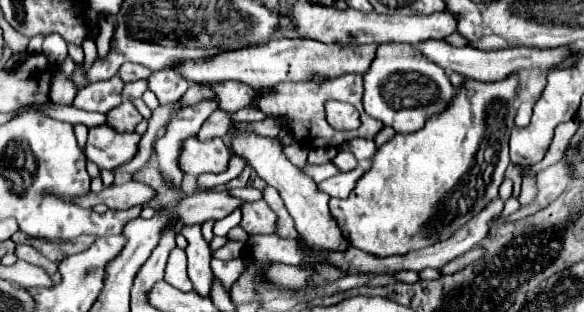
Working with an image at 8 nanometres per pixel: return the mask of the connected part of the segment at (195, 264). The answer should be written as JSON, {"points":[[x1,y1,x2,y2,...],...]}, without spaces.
{"points":[[193,224,193,226,183,226,181,234,187,238,189,246,185,248,187,258,189,258,189,266,187,266,187,274,189,280,193,282,193,288,197,290,197,294,209,296,209,290,213,286,213,272,209,268,211,256,209,256,209,244,205,242,203,234,201,234,201,224]]}

